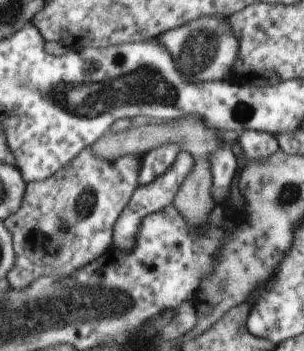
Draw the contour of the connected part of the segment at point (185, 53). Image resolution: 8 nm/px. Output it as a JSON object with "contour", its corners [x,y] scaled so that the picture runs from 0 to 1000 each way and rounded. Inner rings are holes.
{"contour":[[[734,46],[661,48],[615,71],[546,85],[523,97],[516,120],[549,142],[556,165],[595,211],[628,222],[635,234],[691,234],[770,225],[766,191],[783,174],[783,114],[760,97]]]}

